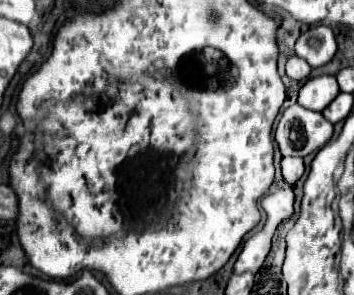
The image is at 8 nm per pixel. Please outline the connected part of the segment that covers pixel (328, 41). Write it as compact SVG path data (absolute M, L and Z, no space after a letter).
M314 25L296 41L296 55L306 59L312 67L326 65L336 53L336 37L328 25Z

